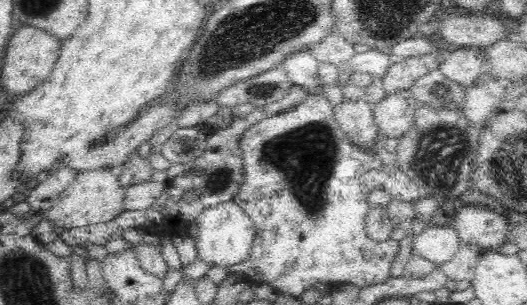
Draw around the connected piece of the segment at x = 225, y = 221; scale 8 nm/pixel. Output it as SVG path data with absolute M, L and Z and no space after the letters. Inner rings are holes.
M234 200L211 206L201 212L197 219L197 226L199 228L195 238L197 255L205 260L207 266L221 265L227 271L231 271L232 265L246 260L248 253L251 253L252 243L256 237L256 227L243 208Z

